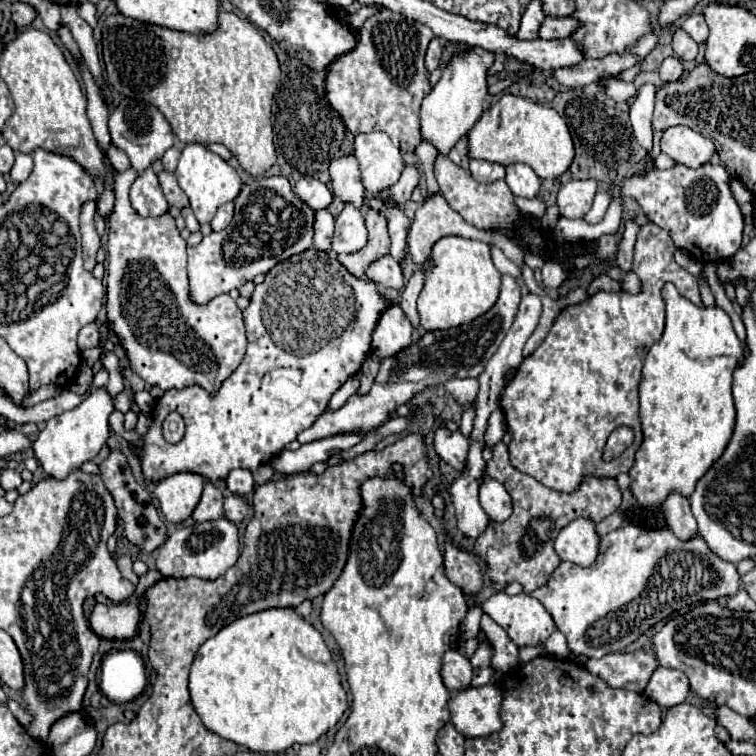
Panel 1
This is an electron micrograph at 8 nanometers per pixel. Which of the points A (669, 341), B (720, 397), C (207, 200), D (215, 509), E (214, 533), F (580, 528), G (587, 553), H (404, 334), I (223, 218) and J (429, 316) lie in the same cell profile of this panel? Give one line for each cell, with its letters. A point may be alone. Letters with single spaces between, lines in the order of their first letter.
A B
C
D
E
F G
H
I
J

